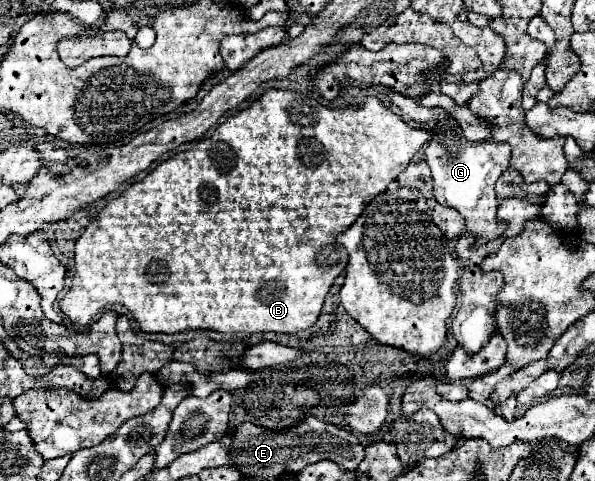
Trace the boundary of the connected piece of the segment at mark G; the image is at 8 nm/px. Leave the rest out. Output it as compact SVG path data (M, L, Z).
M455 120L437 128L431 142L425 148L427 164L433 172L433 196L439 204L455 208L463 218L471 234L479 244L495 240L505 232L505 224L497 222L497 198L495 182L507 170L511 160L511 148L503 142L469 142Z

